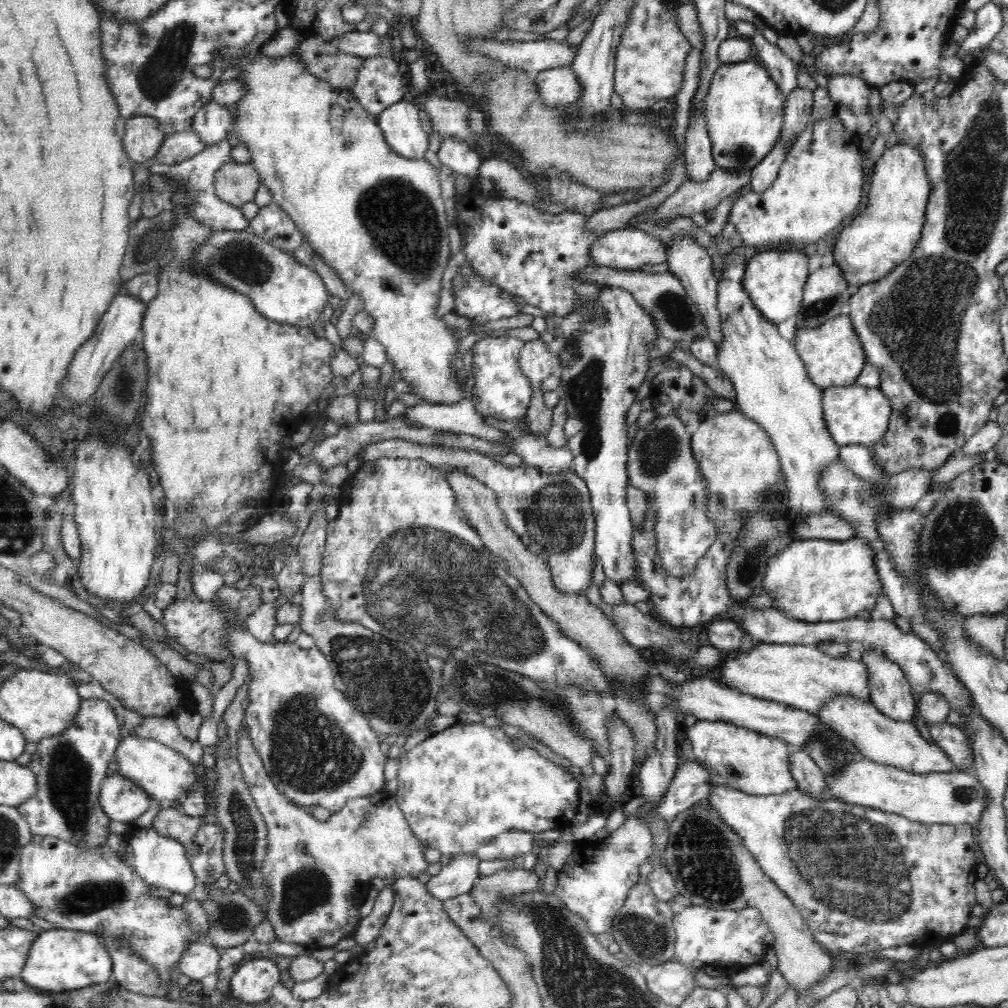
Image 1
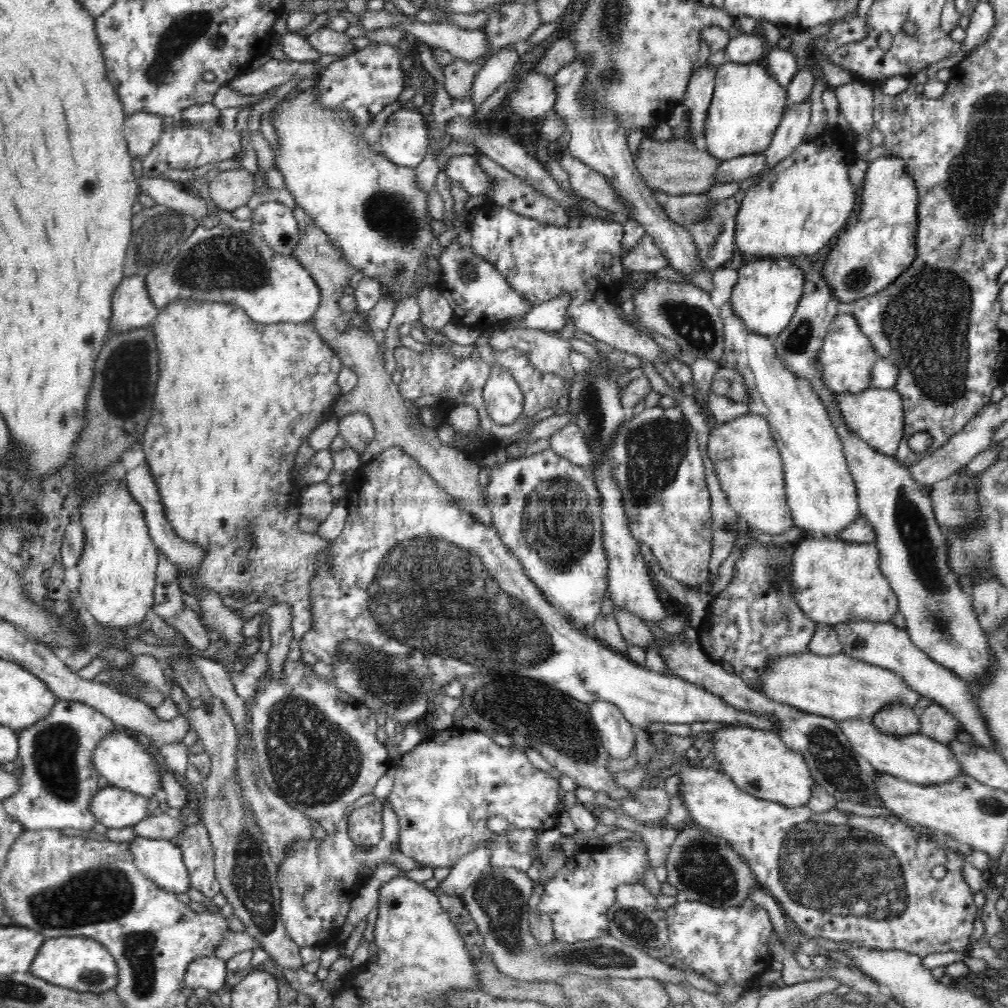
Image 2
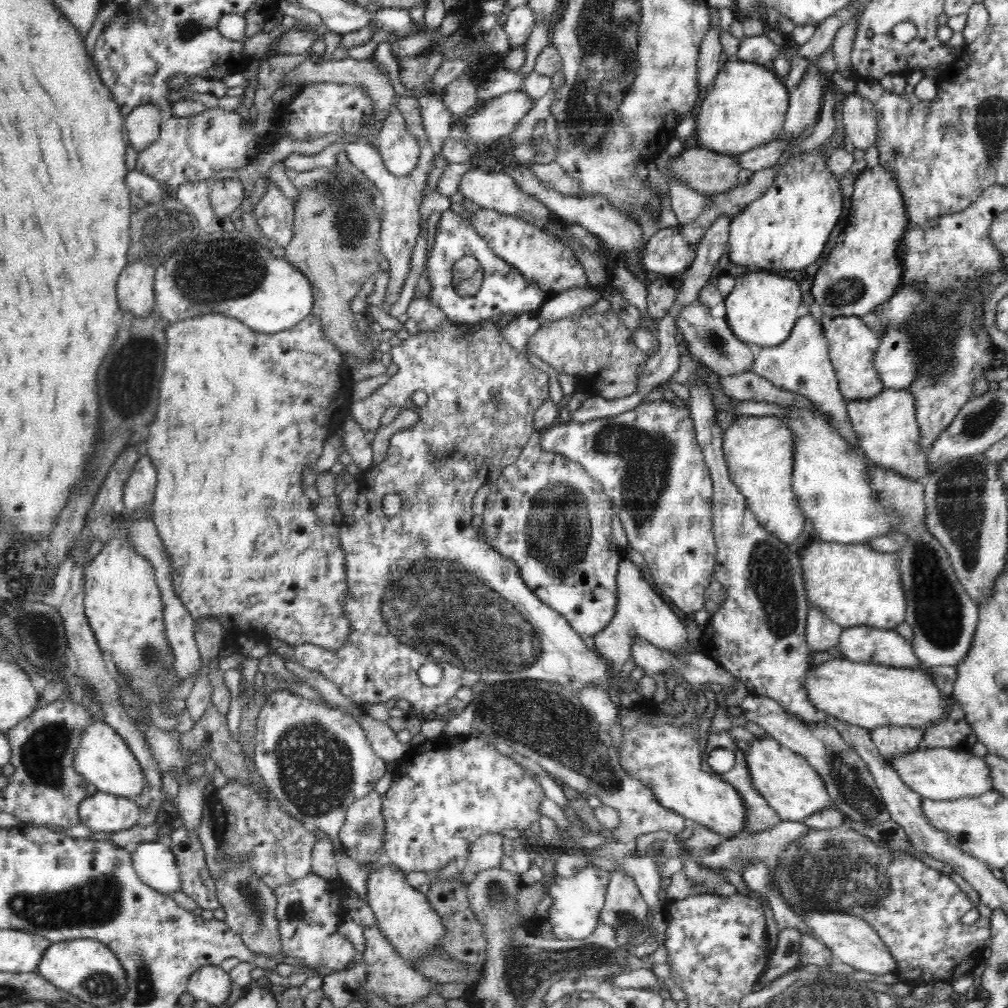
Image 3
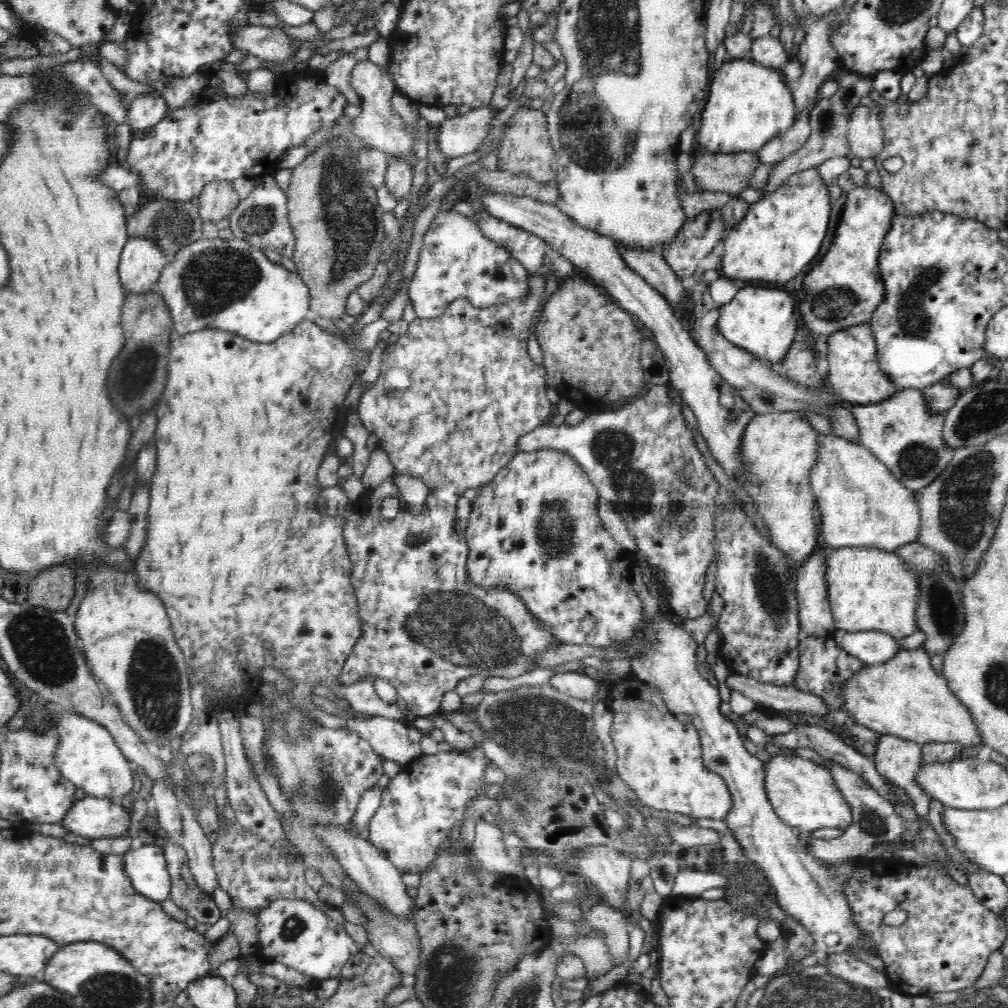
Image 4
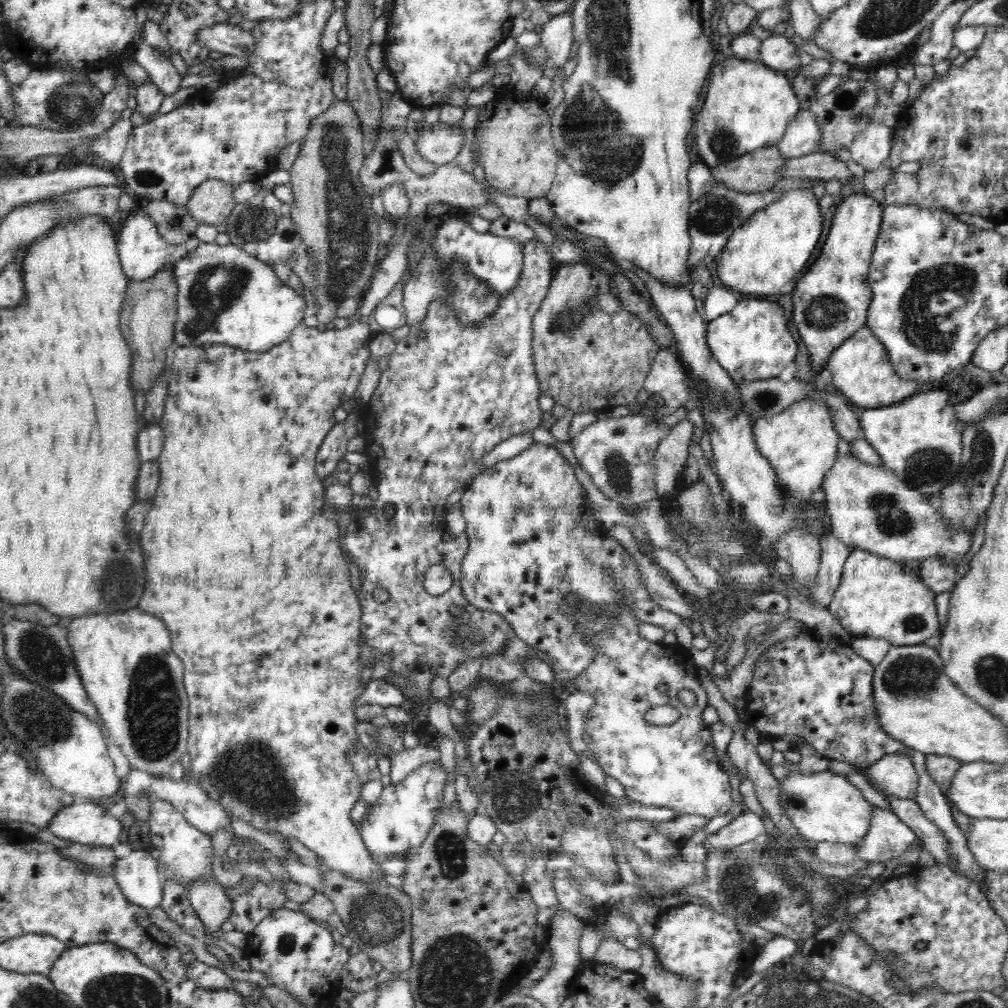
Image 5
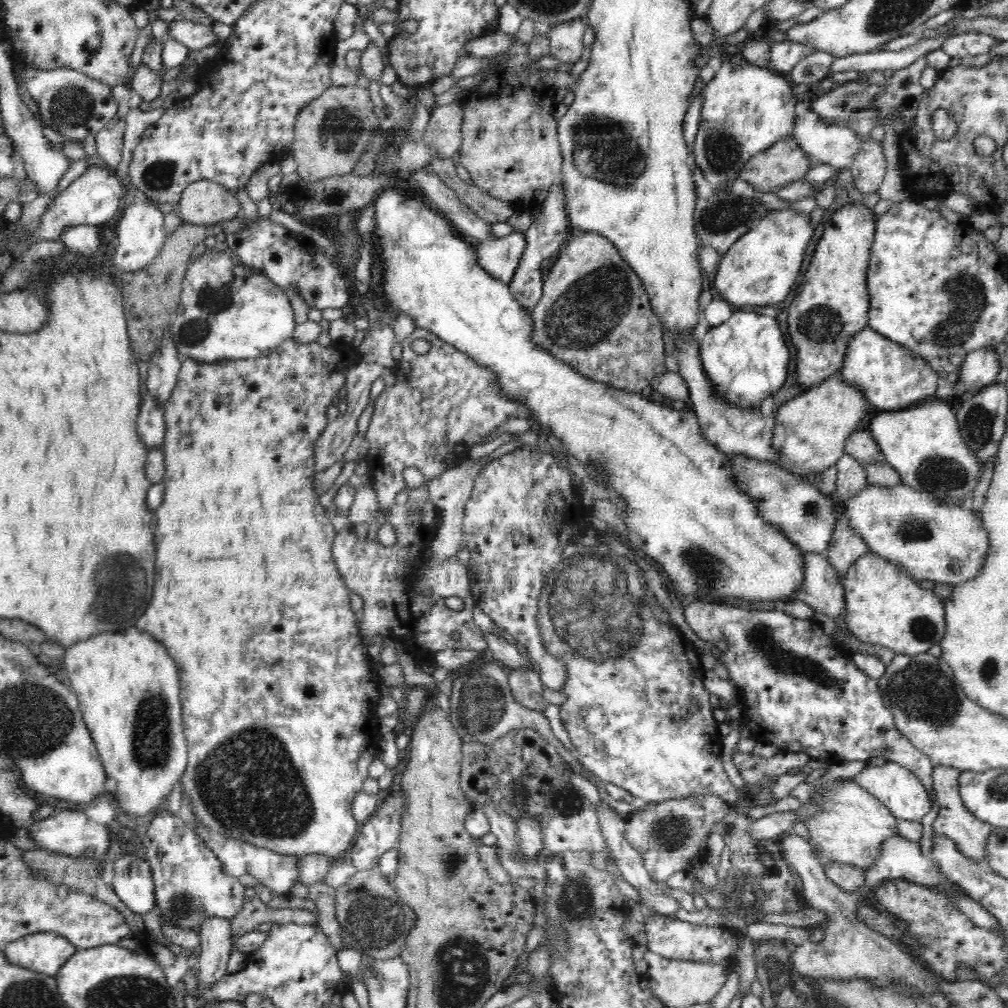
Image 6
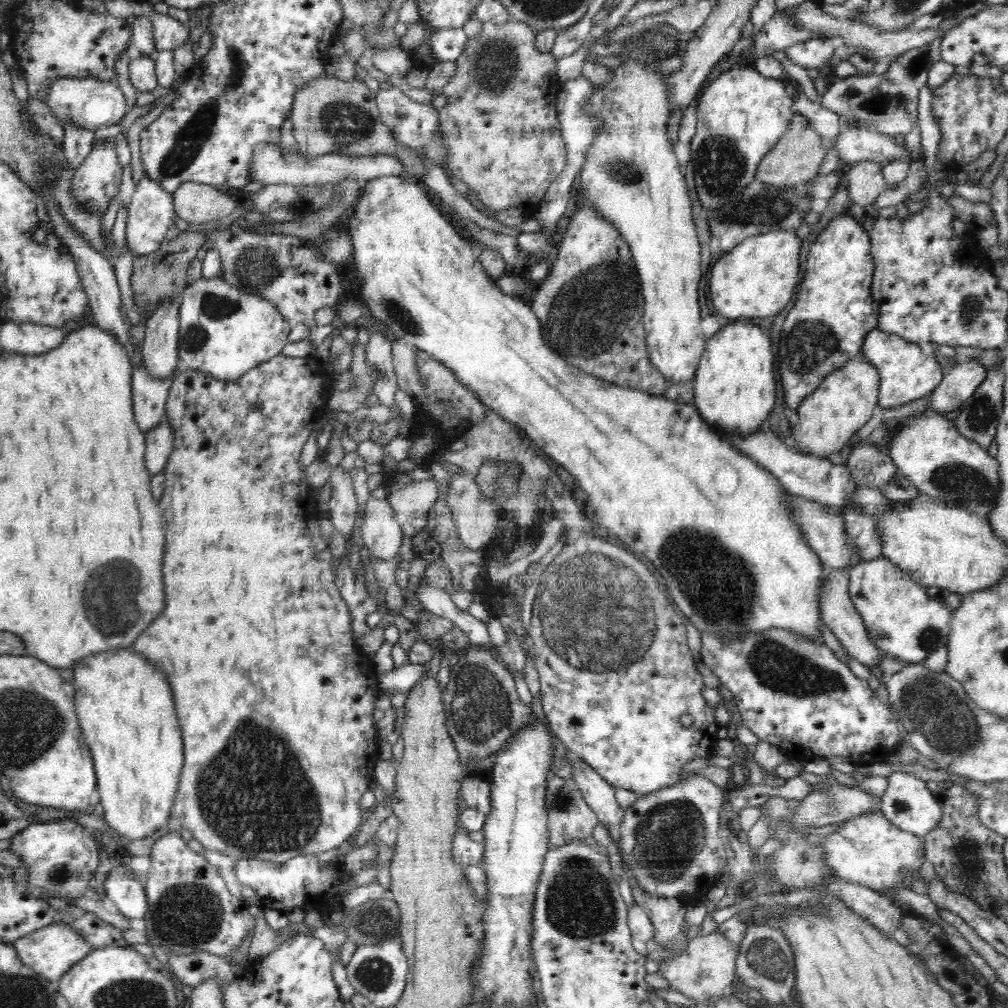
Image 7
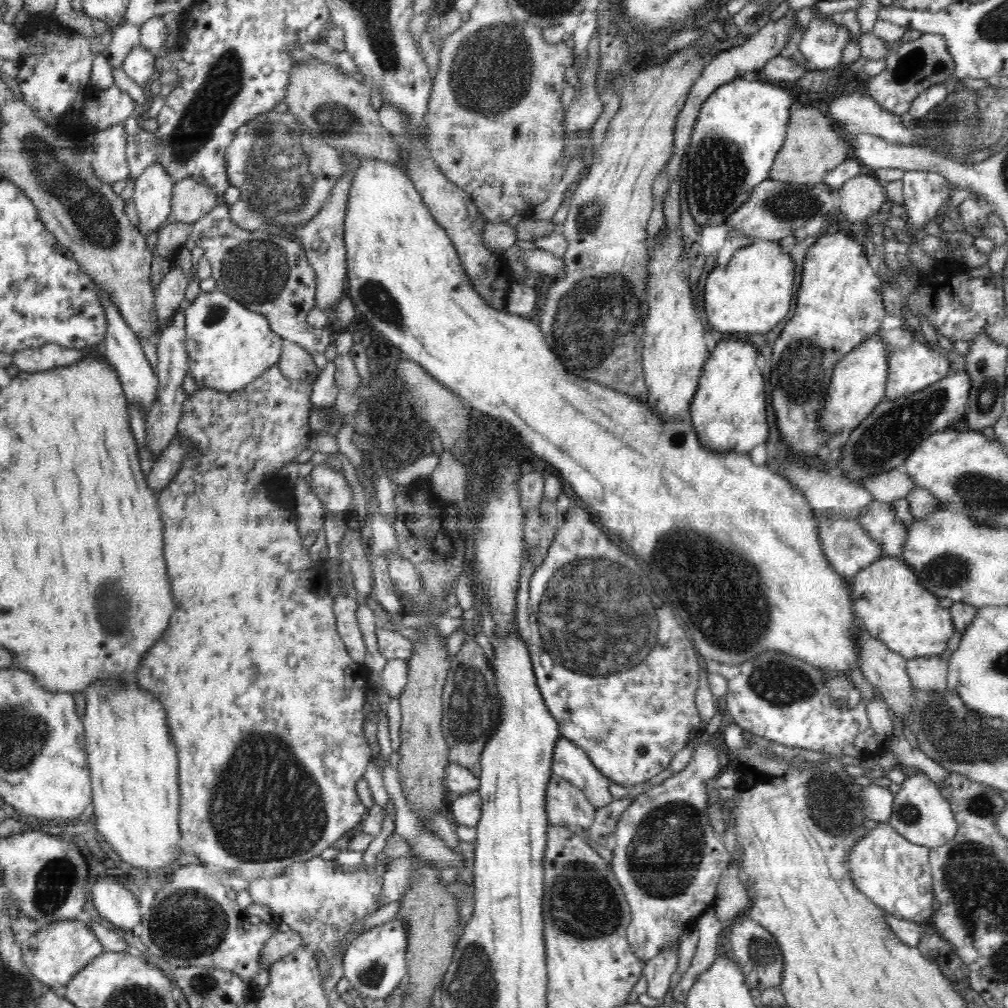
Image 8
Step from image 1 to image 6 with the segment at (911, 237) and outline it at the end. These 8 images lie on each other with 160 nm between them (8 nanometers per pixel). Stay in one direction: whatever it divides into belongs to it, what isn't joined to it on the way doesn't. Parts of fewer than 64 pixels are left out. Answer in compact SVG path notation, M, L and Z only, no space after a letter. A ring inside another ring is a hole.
M858 202L842 206L825 220L824 232L804 274L802 288L790 304L790 316L788 316L788 338L796 350L796 374L801 387L808 389L816 382L839 373L844 365L848 344L856 334L869 327L871 303L867 290L867 270L875 237L874 221L876 217L873 211Z

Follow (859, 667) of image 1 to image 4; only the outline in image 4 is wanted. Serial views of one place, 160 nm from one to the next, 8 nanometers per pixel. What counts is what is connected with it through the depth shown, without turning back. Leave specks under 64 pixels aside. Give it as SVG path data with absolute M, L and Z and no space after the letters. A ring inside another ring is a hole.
M901 647L895 656L880 664L866 665L856 672L842 692L844 709L856 723L878 733L891 734L918 744L959 742L964 748L980 746L982 737L968 707L952 694L943 673L930 665L924 647L914 650Z

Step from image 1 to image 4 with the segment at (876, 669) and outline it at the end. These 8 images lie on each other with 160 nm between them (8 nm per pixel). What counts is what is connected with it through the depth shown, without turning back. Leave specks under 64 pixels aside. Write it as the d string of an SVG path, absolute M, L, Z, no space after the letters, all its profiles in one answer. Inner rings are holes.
M884 734L878 740L875 756L877 772L888 783L902 789L910 803L914 805L916 815L925 820L928 817L931 798L928 797L915 780L921 766L922 744L904 740L898 736Z

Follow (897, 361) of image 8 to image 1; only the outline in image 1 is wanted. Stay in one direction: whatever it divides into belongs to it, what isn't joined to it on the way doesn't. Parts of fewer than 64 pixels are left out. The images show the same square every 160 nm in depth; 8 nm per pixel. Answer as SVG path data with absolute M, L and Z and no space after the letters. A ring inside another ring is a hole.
M848 314L836 316L814 329L796 331L795 347L806 366L807 374L812 379L812 382L821 389L830 388L830 386L852 386L857 384L856 378L860 377L864 366L867 364L862 341L858 339Z

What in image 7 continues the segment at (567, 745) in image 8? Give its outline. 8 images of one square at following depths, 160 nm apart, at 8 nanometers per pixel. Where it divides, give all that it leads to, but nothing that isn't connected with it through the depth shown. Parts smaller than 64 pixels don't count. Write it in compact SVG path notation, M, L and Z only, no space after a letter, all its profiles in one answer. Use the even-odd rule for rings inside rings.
M570 754L569 766L572 768L571 780L582 792L584 801L597 815L599 823L603 824L610 833L613 843L609 851L620 854L620 823L626 810L620 808L615 798L615 789L602 776L599 776L582 759Z

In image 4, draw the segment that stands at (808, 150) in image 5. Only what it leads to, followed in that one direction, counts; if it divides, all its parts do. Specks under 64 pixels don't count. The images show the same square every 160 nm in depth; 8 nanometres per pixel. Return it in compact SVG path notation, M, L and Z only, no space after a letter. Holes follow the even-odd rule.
M807 112L798 114L792 126L779 137L768 141L762 148L755 152L760 159L760 164L778 163L787 156L800 150L810 133L809 115Z

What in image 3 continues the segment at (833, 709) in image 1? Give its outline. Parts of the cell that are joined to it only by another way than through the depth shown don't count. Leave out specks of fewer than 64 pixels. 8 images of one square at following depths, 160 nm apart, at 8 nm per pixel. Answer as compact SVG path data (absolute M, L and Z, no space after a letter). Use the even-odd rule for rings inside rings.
M919 747L908 754L894 758L889 764L909 788L920 794L920 797L932 801L977 798L994 790L988 763L972 752L952 748Z

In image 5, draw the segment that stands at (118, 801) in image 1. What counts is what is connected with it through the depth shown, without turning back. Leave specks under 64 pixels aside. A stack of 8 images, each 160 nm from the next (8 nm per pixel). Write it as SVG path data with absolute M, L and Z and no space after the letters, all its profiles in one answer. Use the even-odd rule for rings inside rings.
M96 802L63 807L47 826L60 839L92 847L111 848L122 834L122 823Z

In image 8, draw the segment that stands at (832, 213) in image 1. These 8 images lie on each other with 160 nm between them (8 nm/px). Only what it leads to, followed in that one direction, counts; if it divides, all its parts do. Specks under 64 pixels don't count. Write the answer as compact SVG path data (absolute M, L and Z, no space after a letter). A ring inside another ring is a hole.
M761 240L737 250L726 266L710 271L704 287L704 310L708 324L724 336L742 337L742 334L766 334L784 321L792 302L794 263L789 250L778 246L780 240Z

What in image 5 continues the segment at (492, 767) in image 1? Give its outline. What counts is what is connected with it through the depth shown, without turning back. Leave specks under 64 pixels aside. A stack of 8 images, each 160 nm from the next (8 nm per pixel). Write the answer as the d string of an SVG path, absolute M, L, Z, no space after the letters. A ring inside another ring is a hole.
M432 761L418 766L403 782L391 783L383 788L380 798L369 808L366 818L359 825L362 841L374 862L382 863L398 855L408 857L410 850L426 840L440 806L444 805L446 781L447 774L440 761Z

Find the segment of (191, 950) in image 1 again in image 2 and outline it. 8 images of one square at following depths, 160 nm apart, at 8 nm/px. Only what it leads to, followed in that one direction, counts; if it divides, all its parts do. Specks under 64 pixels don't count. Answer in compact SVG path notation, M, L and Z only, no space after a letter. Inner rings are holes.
M216 955L196 958L186 970L185 986L216 992L226 984L226 971L226 961Z

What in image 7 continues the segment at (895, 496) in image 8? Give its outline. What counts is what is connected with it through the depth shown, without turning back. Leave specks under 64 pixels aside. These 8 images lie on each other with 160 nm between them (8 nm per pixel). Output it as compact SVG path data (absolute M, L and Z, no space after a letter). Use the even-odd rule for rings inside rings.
M869 440L853 446L847 467L853 481L866 488L880 489L900 473L889 453Z

